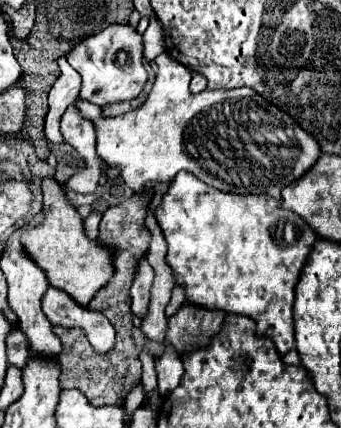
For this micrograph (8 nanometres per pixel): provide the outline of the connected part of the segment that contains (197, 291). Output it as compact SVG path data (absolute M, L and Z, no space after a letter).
M189 172L177 174L155 216L169 244L167 264L173 268L177 284L183 282L187 286L189 304L253 318L257 322L257 332L271 338L281 356L295 346L291 316L295 286L319 238L301 216L283 210L281 202L267 194L227 194L203 184Z

